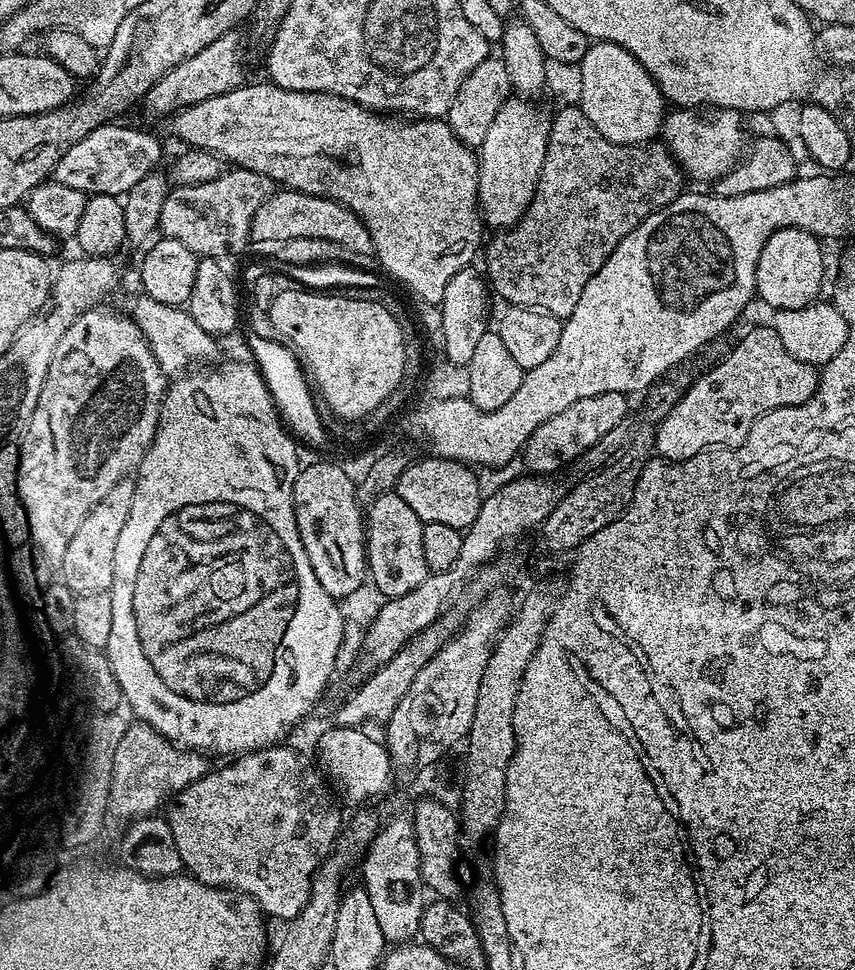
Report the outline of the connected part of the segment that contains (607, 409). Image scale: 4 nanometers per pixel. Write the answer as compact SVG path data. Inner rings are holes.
M623 392L596 394L594 398L578 398L578 402L566 406L562 414L546 418L546 422L542 422L524 443L522 459L525 469L532 474L556 474L559 468L567 464L575 465L583 452L590 450L590 446L602 438L602 434L607 434L609 430L614 430L614 426L629 419L628 400L629 397Z

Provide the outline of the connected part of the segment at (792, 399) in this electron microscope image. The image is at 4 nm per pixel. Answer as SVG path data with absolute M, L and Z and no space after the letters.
M771 326L752 328L732 349L725 360L720 360L709 372L704 372L689 388L683 389L680 400L662 418L662 422L654 428L654 452L661 461L675 462L689 460L694 454L707 452L714 448L736 448L750 434L750 426L762 414L775 408L786 406L802 406L816 392L820 385L820 372L817 365L798 362L786 346L782 346L782 338Z

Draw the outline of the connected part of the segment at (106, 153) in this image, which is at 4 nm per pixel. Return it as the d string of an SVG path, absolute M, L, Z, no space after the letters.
M124 122L100 124L90 130L82 142L70 146L58 162L55 183L77 188L86 194L123 197L135 184L157 171L161 167L159 142L140 128L127 128L120 123Z

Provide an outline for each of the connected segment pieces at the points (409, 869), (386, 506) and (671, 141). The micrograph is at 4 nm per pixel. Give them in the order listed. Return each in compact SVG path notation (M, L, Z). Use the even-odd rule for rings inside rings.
M411 815L392 816L388 821L383 821L380 833L363 858L363 868L362 886L370 898L370 906L374 906L374 915L378 918L378 927L382 929L385 941L411 941L420 931L426 903L426 889L420 878L418 842Z
M395 490L381 492L373 500L376 501L372 504L372 510L368 510L366 514L368 574L371 583L376 583L377 590L384 598L410 594L410 590L414 590L414 586L418 586L430 575L426 566L426 558L422 555L422 530L425 523L418 518L418 514L414 514L414 510L410 510L410 506L406 506L406 502L402 502L402 498Z
M672 110L665 115L662 129L662 143L676 163L680 165L681 172L689 181L708 180L714 182L722 178L746 151L744 132L731 120L733 117L724 114L721 120L703 120L692 110Z

